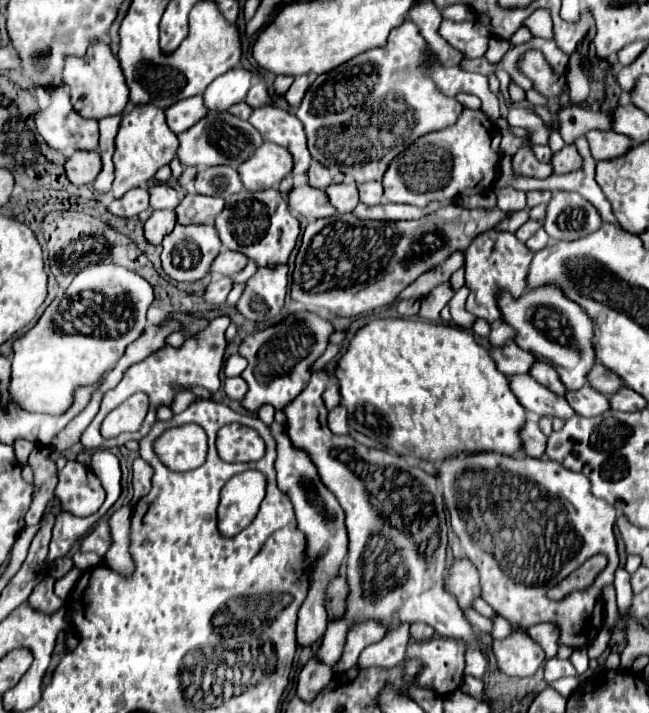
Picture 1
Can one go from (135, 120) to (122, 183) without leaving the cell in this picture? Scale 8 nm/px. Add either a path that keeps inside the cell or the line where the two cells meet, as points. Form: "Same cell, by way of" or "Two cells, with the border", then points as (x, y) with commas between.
Same cell, by way of (137, 132), (130, 153)

